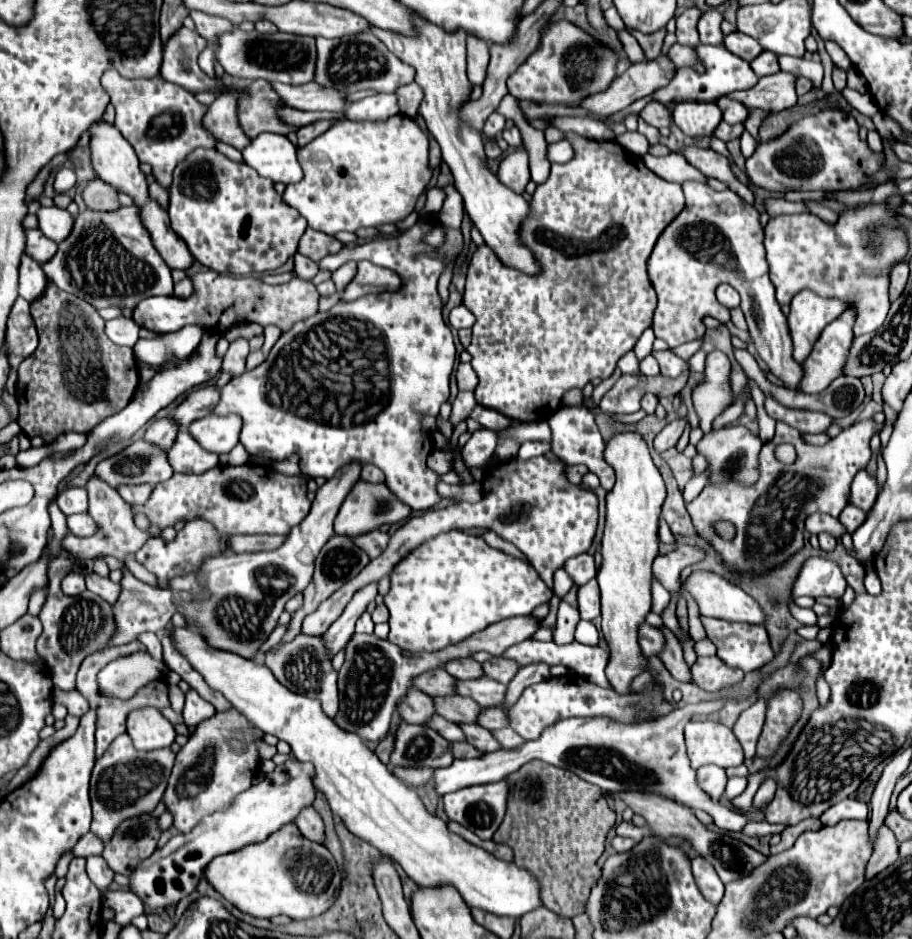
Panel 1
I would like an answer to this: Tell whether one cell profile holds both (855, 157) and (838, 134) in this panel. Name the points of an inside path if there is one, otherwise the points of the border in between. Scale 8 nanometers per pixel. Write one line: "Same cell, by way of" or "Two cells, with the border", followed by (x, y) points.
Same cell, by way of (847, 146)

